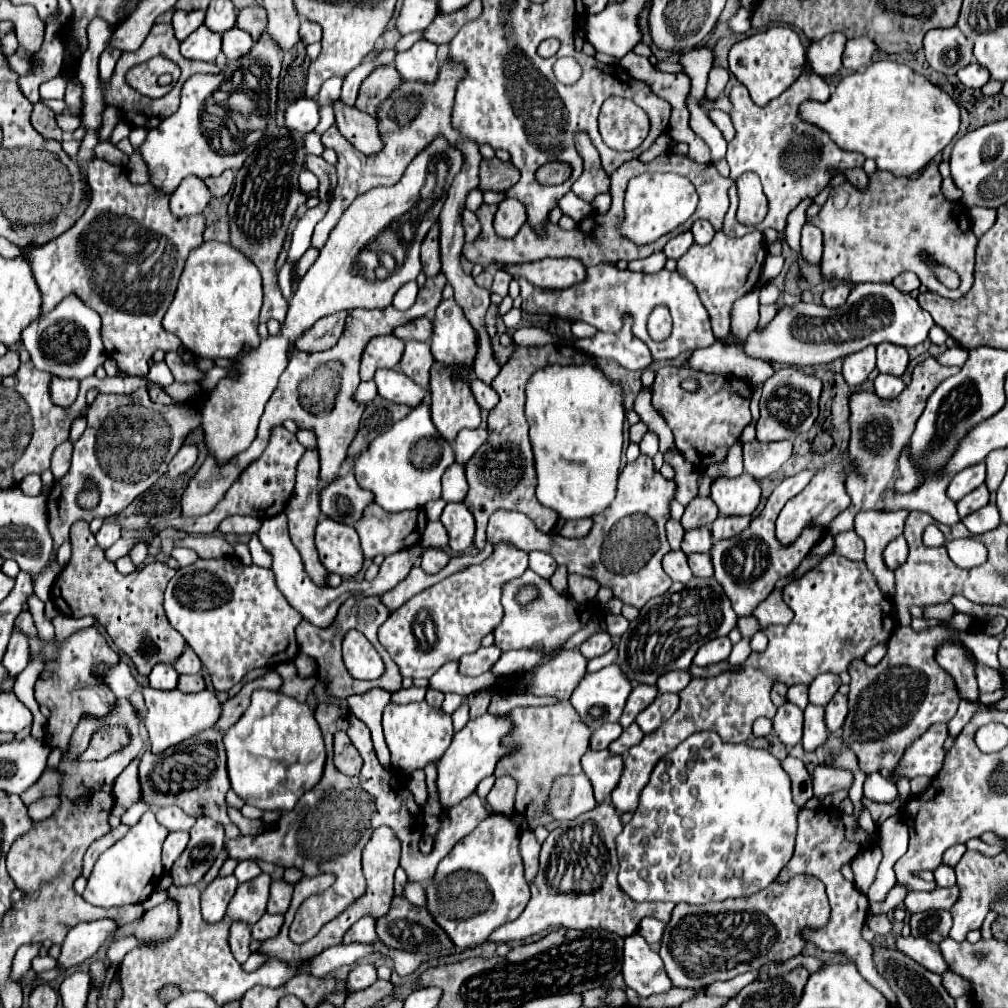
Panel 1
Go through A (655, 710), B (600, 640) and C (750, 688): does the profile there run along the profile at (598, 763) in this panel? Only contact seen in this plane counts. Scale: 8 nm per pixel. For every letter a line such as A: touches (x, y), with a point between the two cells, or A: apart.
A: apart
B: apart
C: touches (619, 778)

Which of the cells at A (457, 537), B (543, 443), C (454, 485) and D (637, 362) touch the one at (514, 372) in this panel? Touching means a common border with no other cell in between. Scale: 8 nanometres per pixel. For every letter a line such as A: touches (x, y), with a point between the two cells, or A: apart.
A: touches (474, 522)
B: touches (529, 428)
C: touches (467, 482)
D: touches (586, 352)

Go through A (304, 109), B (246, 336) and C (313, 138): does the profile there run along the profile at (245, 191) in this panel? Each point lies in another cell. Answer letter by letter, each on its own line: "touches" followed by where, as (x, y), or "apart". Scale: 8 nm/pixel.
A: touches (292, 131)
B: touches (258, 270)
C: touches (303, 145)

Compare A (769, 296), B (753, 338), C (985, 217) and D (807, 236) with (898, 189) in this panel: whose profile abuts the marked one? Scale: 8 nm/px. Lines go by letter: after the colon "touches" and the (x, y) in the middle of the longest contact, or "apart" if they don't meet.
A: apart
B: touches (872, 282)
C: touches (970, 225)
D: touches (822, 238)

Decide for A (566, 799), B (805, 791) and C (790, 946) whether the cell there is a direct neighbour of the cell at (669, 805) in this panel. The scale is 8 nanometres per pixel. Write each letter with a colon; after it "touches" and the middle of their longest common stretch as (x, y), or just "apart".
A: apart
B: touches (790, 784)
C: touches (725, 898)

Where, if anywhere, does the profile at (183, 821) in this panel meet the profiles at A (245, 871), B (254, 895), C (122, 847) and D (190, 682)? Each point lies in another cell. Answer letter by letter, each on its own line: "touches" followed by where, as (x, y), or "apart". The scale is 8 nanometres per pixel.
A: apart
B: apart
C: touches (159, 822)
D: apart

